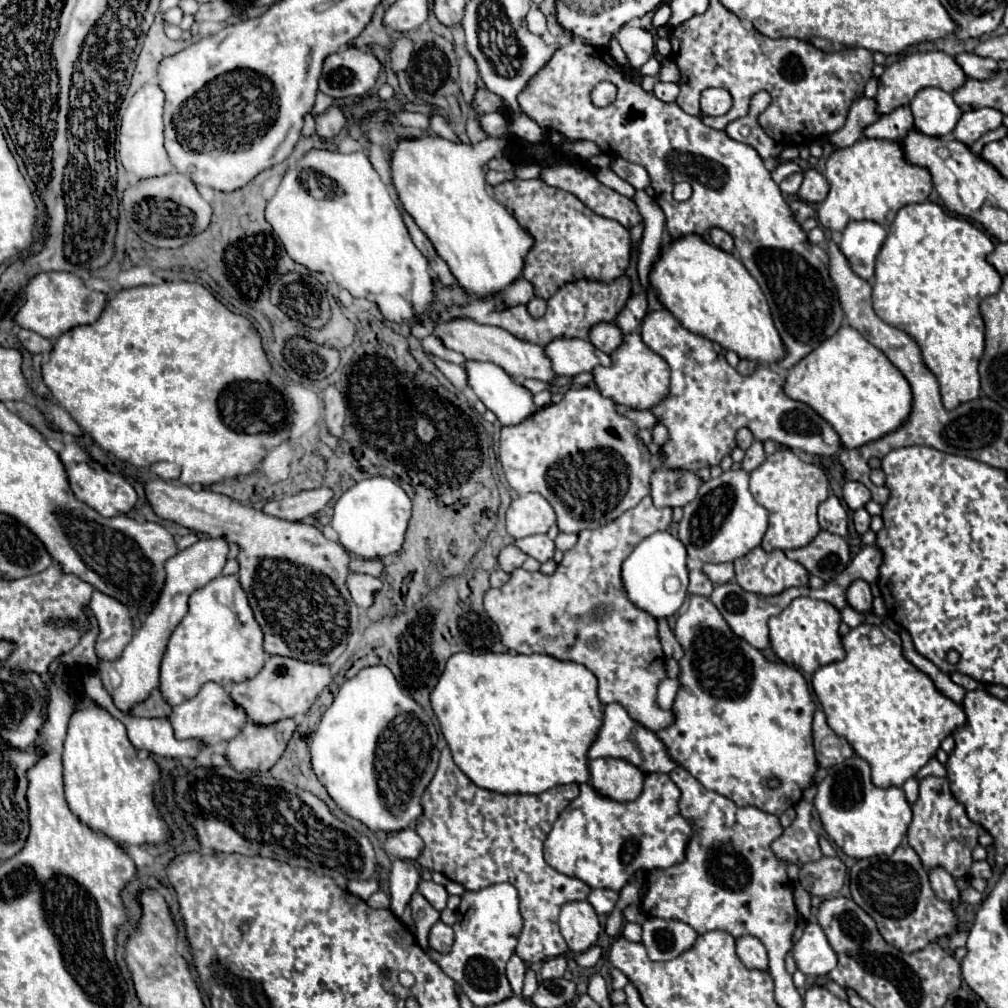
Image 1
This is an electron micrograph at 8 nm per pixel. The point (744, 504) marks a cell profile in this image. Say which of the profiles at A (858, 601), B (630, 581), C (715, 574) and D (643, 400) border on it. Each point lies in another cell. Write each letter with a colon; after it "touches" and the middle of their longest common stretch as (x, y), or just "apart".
A: apart
B: touches (683, 545)
C: touches (717, 563)
D: apart

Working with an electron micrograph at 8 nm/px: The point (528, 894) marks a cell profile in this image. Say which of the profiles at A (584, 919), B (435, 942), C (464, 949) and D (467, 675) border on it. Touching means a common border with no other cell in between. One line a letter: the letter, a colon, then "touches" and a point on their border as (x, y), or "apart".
A: touches (558, 922)
B: apart
C: touches (518, 904)
D: touches (494, 790)

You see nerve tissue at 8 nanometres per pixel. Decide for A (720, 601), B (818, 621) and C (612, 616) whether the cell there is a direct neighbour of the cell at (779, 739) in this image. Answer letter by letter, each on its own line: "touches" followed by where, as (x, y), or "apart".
A: touches (731, 628)
B: touches (789, 664)
C: touches (668, 724)

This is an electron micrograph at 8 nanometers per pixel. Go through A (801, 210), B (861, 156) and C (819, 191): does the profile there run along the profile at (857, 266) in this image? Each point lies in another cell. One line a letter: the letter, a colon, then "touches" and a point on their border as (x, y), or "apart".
A: apart
B: touches (863, 220)
C: apart

